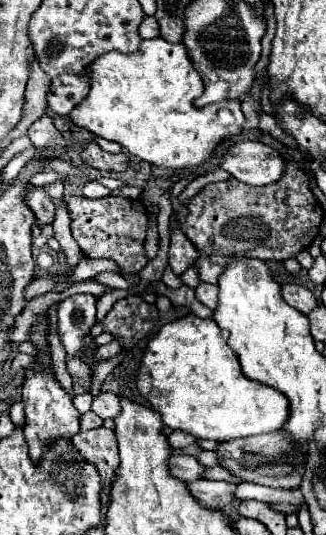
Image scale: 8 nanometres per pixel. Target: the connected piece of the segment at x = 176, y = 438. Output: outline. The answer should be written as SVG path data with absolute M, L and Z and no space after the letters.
M175 430L175 432L169 436L169 444L171 444L173 448L187 448L187 446L191 446L191 444L195 444L195 442L197 442L197 438L191 436L191 434L187 434L187 432L183 432L183 430Z

